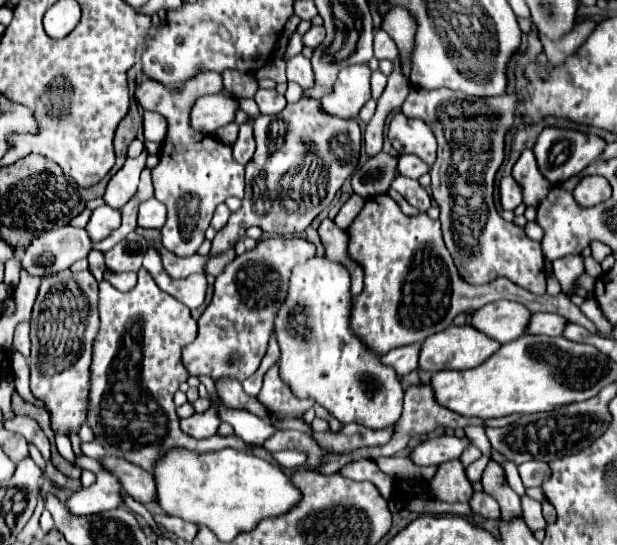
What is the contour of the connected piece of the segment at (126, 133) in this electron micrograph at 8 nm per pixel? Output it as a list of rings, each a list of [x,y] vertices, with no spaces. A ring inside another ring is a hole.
[[[131,101],[131,107],[129,107],[127,117],[121,119],[121,123],[119,123],[119,127],[117,127],[117,135],[115,135],[117,163],[115,163],[115,167],[111,169],[111,173],[117,173],[117,171],[123,167],[127,147],[129,147],[129,143],[137,137],[139,127],[141,127],[141,113],[139,113],[139,109],[137,109],[137,103]]]

